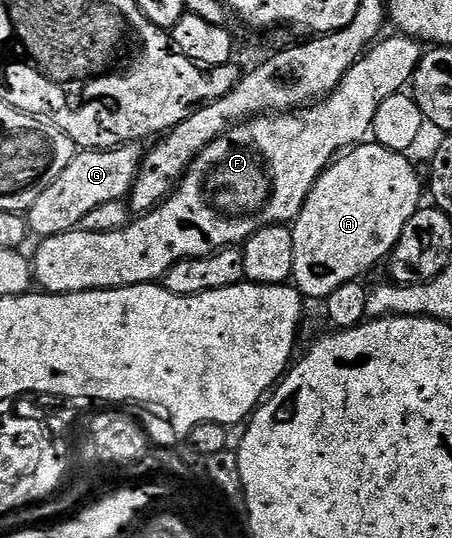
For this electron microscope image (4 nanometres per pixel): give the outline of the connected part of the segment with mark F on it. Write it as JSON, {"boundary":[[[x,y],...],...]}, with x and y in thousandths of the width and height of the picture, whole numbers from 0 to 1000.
{"boundary":[[[865,61],[854,69],[841,71],[805,100],[803,108],[792,110],[772,128],[772,136],[763,136],[759,149],[743,158],[739,169],[730,177],[686,193],[668,210],[593,210],[588,214],[569,214],[562,221],[544,221],[538,229],[522,229],[511,242],[482,251],[456,277],[436,290],[418,307],[412,325],[396,340],[396,346],[352,379],[338,392],[325,394],[292,405],[270,429],[254,431],[188,431],[177,426],[148,429],[139,437],[108,437],[84,446],[86,461],[73,472],[73,519],[80,528],[86,526],[97,543],[106,548],[153,548],[162,541],[235,541],[241,533],[292,533],[294,530],[312,530],[314,526],[341,526],[358,520],[361,513],[374,507],[374,500],[383,500],[383,493],[392,493],[403,481],[451,481],[458,474],[473,474],[476,468],[496,463],[518,461],[522,455],[544,452],[551,441],[560,441],[560,433],[569,433],[588,422],[611,418],[642,416],[666,396],[666,388],[675,381],[675,374],[684,366],[684,359],[692,351],[692,344],[706,335],[719,312],[732,309],[741,301],[752,284],[765,283],[770,277],[805,264],[821,251],[821,227],[825,217],[834,217],[834,203],[861,182],[881,178],[889,162],[898,164],[909,152],[909,141],[918,138],[923,121],[936,112],[940,87],[925,72],[909,71],[907,65],[889,61]]]}

